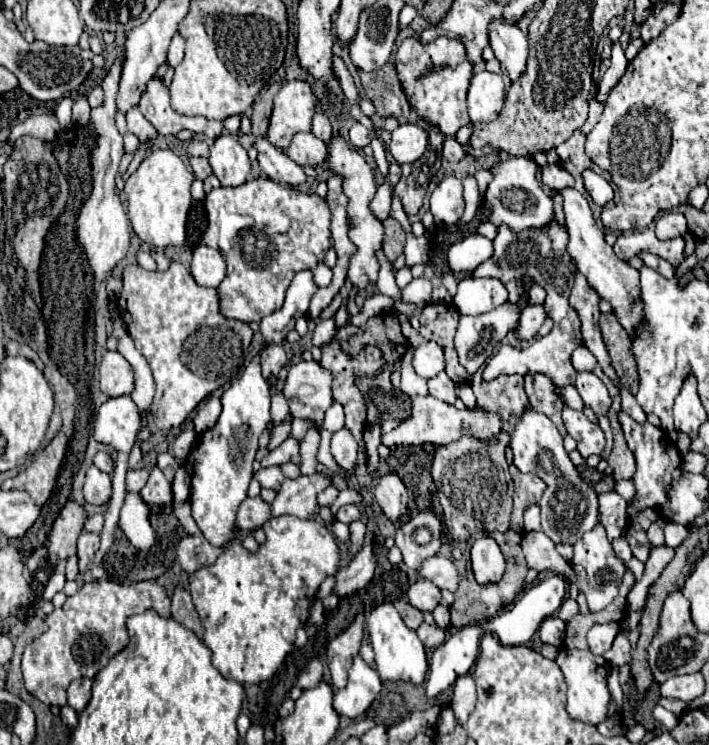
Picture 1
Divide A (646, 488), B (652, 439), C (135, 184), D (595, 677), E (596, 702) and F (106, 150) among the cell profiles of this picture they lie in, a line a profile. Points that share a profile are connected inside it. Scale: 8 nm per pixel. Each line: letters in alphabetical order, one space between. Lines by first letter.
A B
C
D E
F

